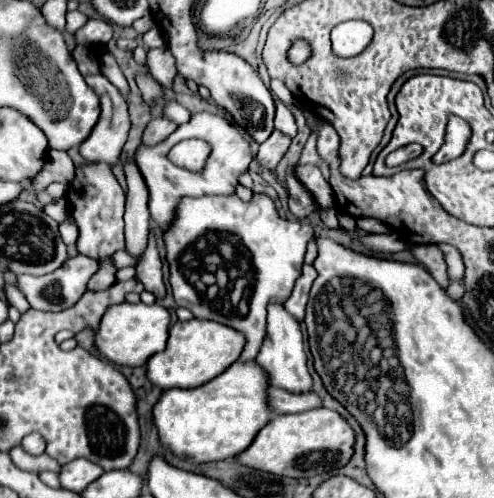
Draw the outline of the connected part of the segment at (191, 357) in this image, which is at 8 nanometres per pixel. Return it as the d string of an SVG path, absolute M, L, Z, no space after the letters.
M193 318L189 322L177 322L169 330L169 342L167 348L153 356L153 360L147 362L147 374L149 380L155 386L167 388L197 388L221 372L225 372L233 362L239 360L243 348L245 348L245 336L229 328L225 324L213 322L213 320L199 320Z

